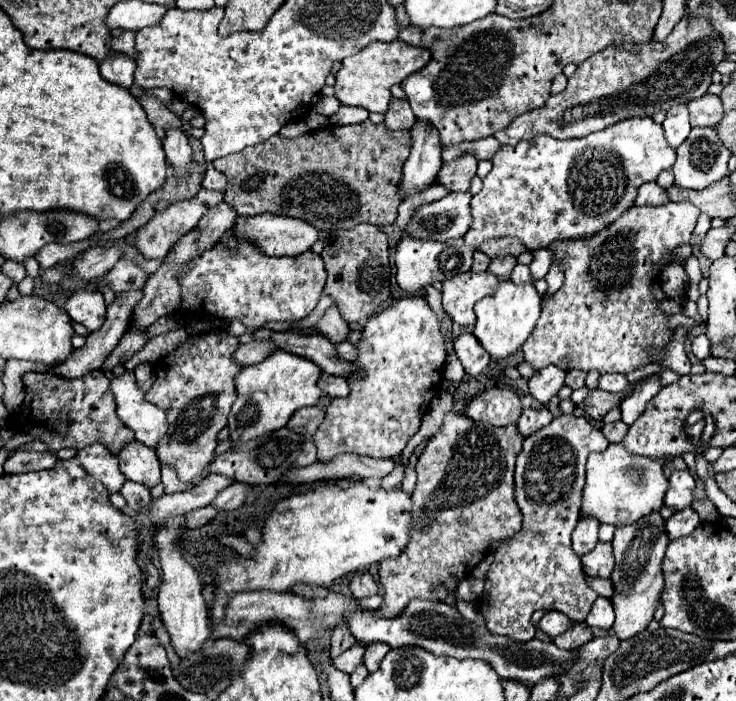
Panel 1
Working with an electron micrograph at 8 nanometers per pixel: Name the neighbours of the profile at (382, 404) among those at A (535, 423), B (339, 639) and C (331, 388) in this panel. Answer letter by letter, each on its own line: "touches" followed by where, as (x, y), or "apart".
A: apart
B: apart
C: touches (348, 393)

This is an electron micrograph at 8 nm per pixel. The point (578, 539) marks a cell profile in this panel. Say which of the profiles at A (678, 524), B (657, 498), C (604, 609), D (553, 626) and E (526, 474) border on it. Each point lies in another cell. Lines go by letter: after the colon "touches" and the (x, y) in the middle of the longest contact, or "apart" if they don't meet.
A: apart
B: touches (592, 516)
C: apart
D: apart
E: touches (570, 539)

